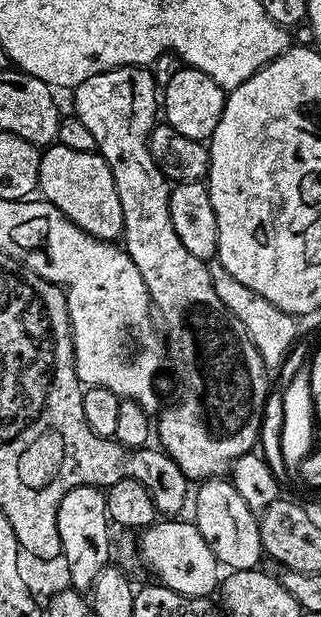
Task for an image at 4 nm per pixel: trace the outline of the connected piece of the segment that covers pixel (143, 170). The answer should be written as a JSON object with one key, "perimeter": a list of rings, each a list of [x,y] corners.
{"perimeter":[[[145,66],[112,68],[103,74],[95,74],[95,78],[87,78],[87,82],[72,89],[72,111],[79,122],[83,122],[83,126],[95,134],[97,152],[105,159],[115,178],[125,219],[123,247],[135,266],[139,266],[139,274],[143,274],[143,282],[149,291],[149,303],[155,309],[156,319],[163,329],[164,343],[171,349],[173,368],[178,378],[185,380],[177,401],[170,408],[162,407],[161,417],[158,420],[156,417],[156,439],[157,436],[161,439],[160,447],[190,481],[204,482],[228,473],[237,459],[257,448],[261,415],[265,412],[265,399],[269,396],[270,373],[243,323],[220,301],[212,284],[208,263],[190,254],[187,246],[179,242],[175,226],[171,226],[171,184],[153,161],[149,149],[149,136],[159,120],[159,80],[157,84],[156,78],[149,71]]]}

